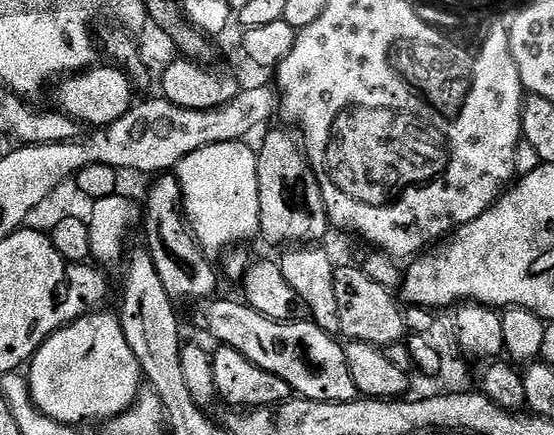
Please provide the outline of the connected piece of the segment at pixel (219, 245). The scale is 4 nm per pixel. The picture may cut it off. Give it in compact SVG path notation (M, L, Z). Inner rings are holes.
M245 141L231 143L215 143L211 147L203 147L195 151L191 158L193 177L180 178L181 204L185 210L193 236L197 238L206 254L218 255L232 250L240 241L249 241L263 229L263 199L259 195L259 171L257 170L257 149Z

